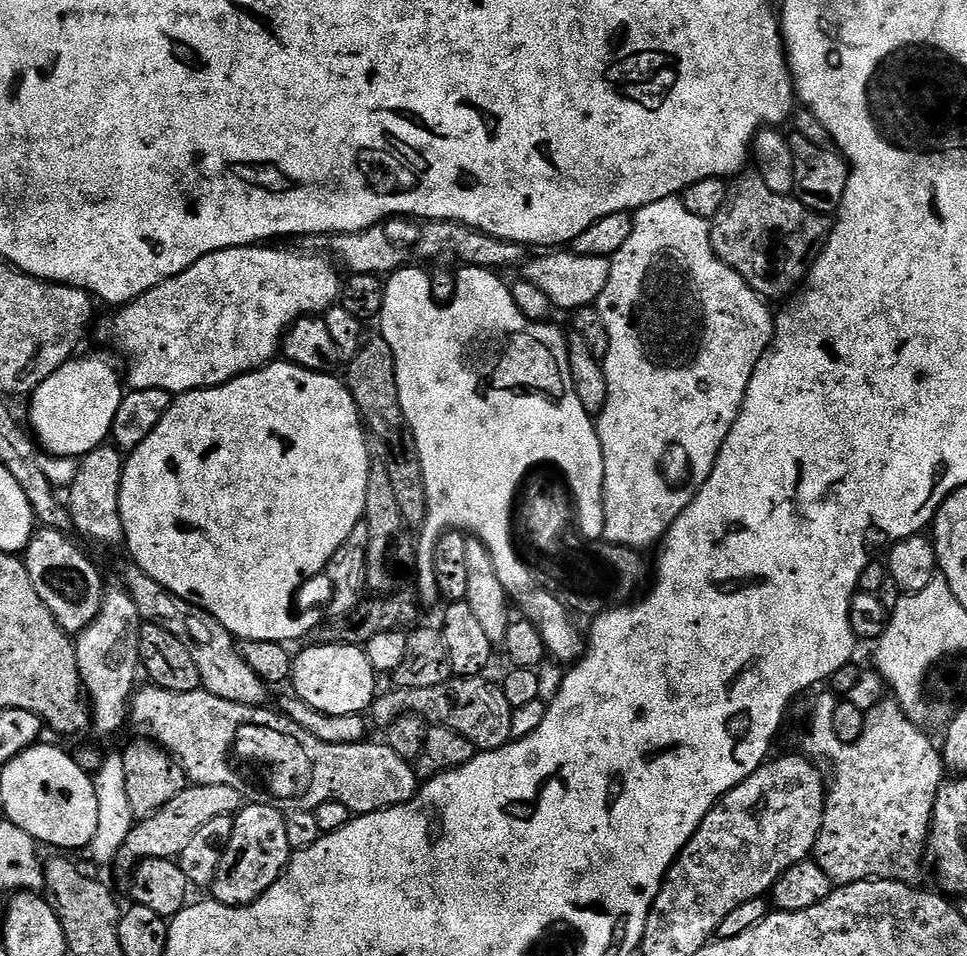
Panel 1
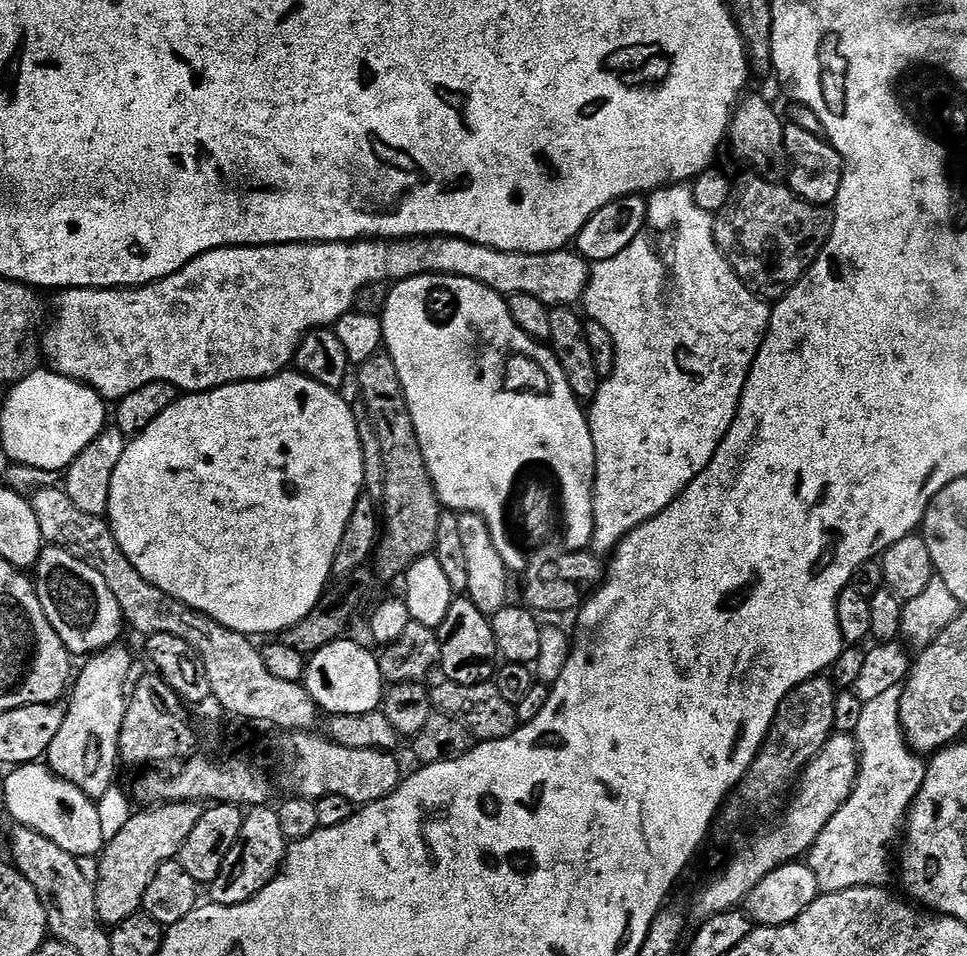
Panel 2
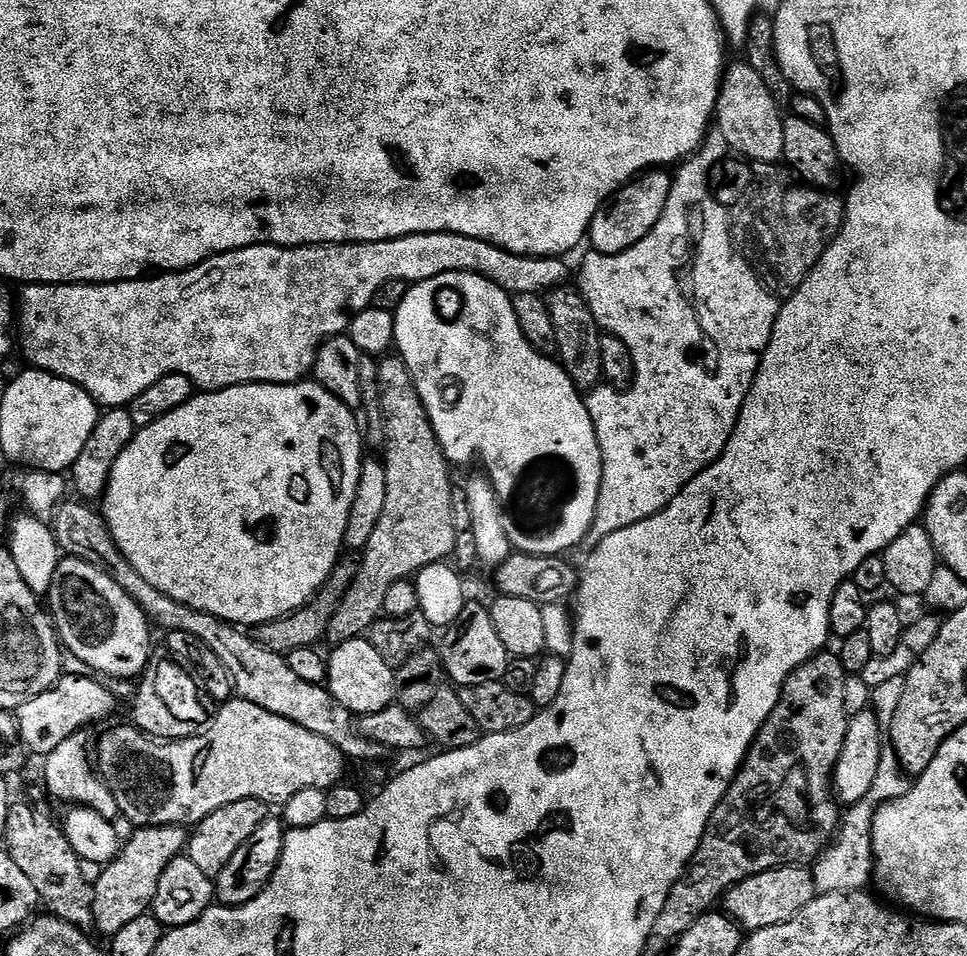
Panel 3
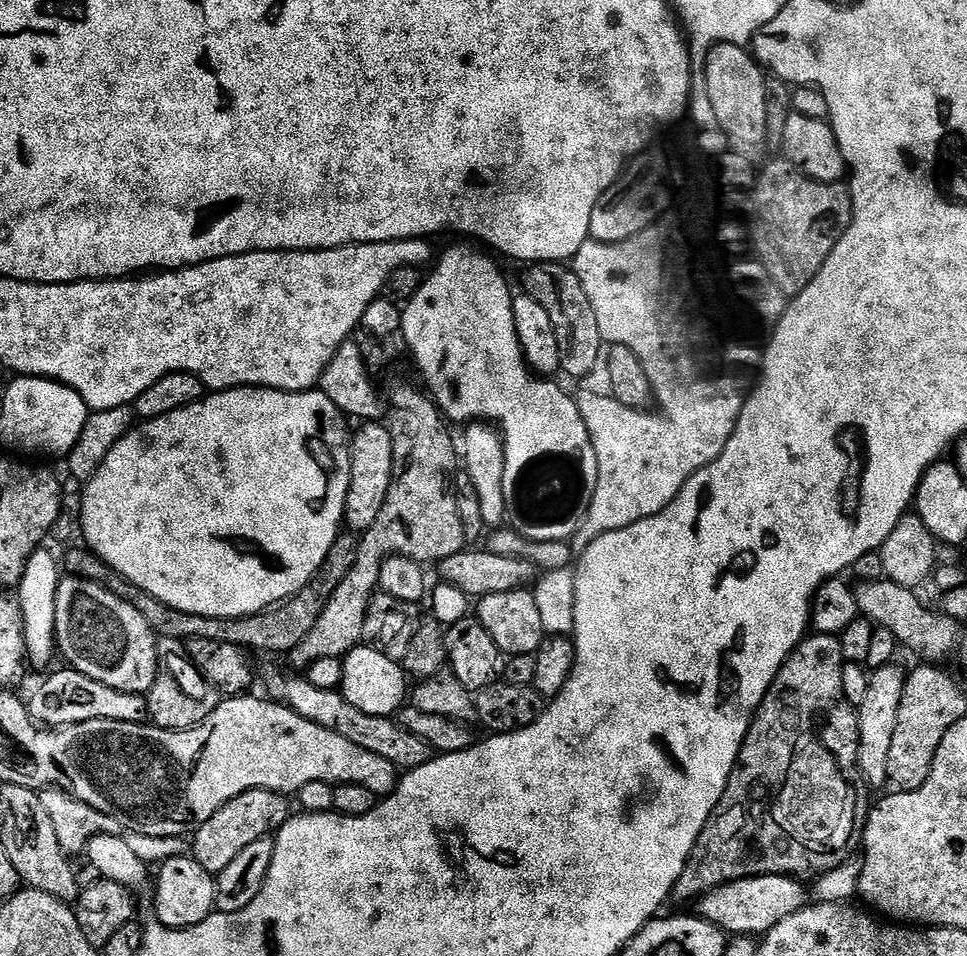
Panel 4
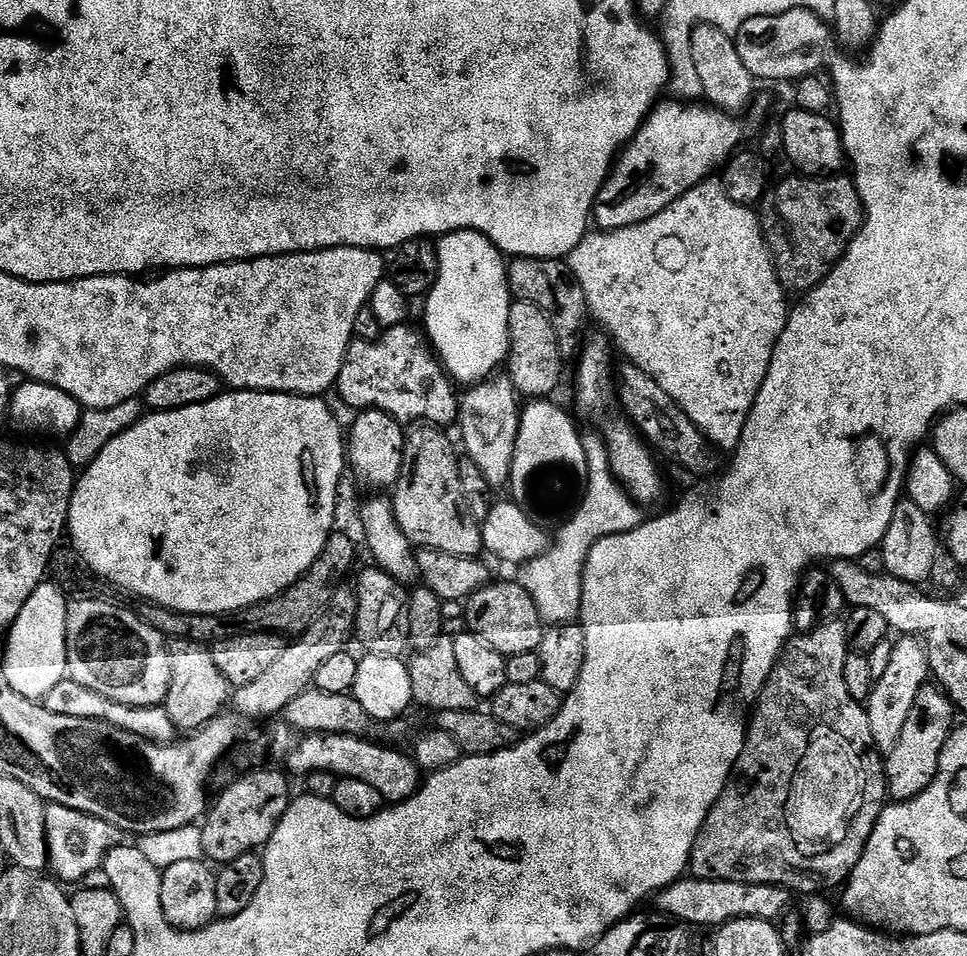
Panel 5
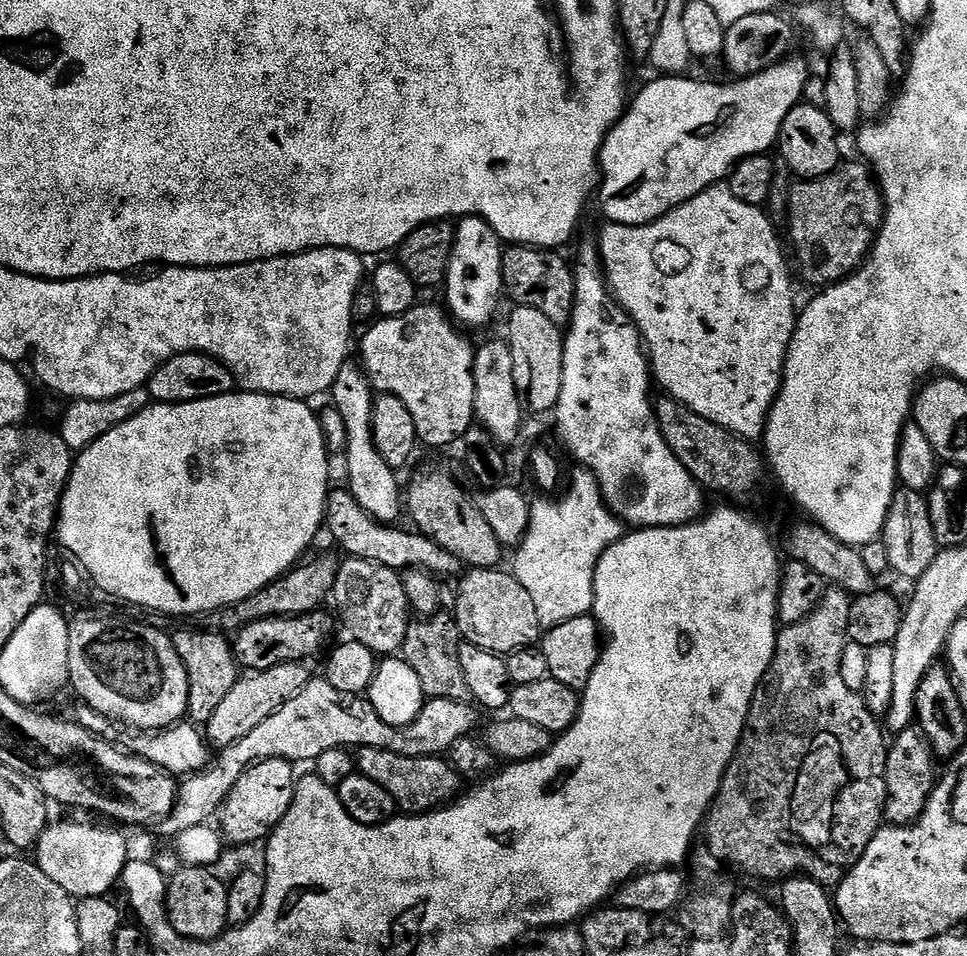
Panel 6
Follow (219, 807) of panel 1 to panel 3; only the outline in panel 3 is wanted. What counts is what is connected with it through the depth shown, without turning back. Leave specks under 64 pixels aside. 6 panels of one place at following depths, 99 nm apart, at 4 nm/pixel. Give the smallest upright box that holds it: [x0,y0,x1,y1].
[92,826,189,938]

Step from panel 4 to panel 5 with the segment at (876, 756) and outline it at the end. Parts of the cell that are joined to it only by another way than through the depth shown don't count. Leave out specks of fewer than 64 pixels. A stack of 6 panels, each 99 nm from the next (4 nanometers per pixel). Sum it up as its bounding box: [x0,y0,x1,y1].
[866,636,929,754]

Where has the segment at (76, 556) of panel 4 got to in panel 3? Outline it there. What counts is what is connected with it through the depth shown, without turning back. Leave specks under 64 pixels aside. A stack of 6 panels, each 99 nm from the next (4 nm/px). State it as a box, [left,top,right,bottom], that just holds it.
[250,558,359,654]

